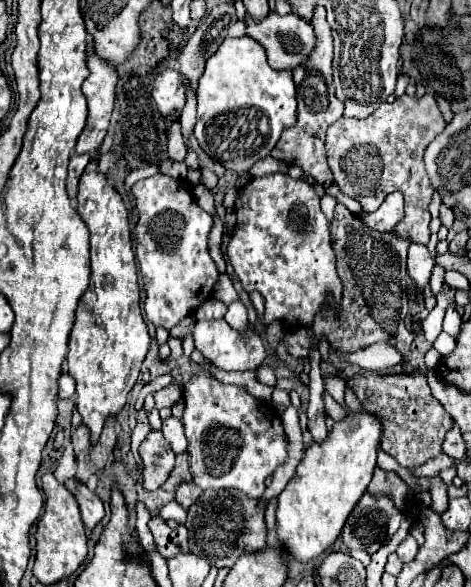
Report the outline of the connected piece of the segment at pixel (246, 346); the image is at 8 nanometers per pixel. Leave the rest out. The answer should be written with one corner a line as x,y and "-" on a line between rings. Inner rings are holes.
216,319
216,321
198,321
194,331
194,343
196,349
210,359
218,369
224,371
246,371
246,369
256,369
262,359
266,357
266,349
264,349
264,341
260,339
260,335
256,335
252,331
252,327
246,331
246,335
240,335
236,329
232,329
224,319

